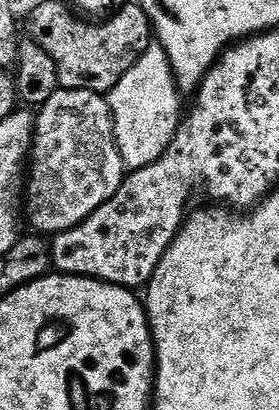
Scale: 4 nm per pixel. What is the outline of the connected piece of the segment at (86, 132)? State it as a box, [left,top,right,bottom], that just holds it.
[26,88,128,236]

